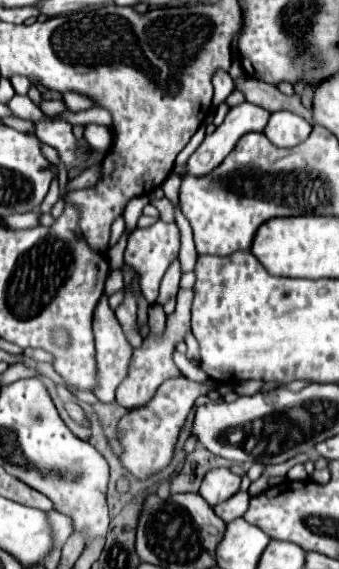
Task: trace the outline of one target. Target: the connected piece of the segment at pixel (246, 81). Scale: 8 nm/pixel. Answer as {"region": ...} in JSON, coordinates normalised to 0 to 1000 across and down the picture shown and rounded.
{"region":[[[714,130],[714,134],[690,137],[690,148],[696,148],[696,158],[708,158],[732,179],[743,179],[743,183],[767,183],[773,190],[785,190],[785,193],[796,193],[796,197],[820,197],[820,193],[855,193],[855,197],[873,197],[873,200],[897,204],[903,211],[914,211],[914,214],[926,218],[920,200],[914,200],[914,197],[891,186],[885,169],[873,169],[873,165],[867,165],[867,169],[838,169],[838,165],[832,165],[814,151],[796,151],[796,148],[773,144],[773,141],[743,137],[743,134],[726,134],[726,130]]]}

